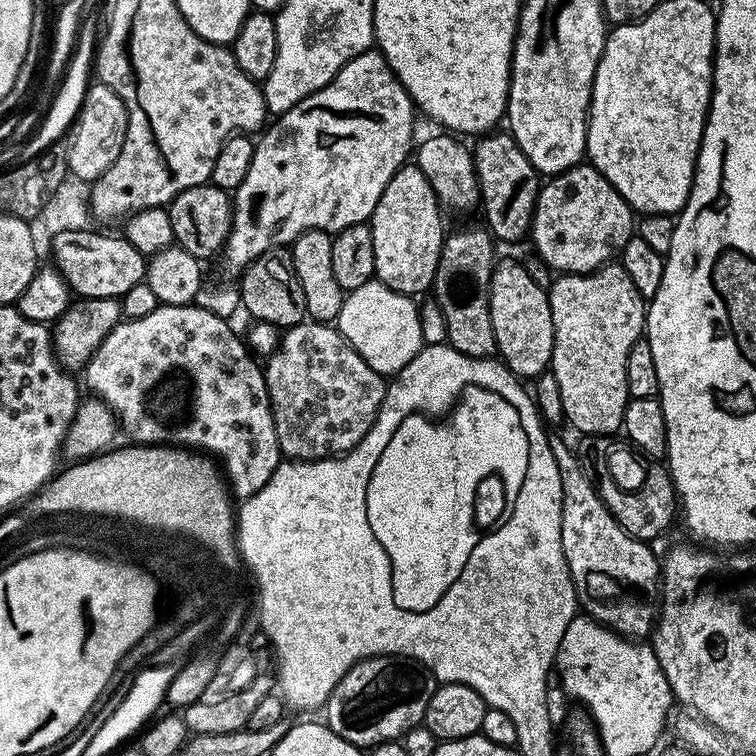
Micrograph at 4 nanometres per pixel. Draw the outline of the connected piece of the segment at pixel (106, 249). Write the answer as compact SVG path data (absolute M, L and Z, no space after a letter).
M92 231L64 232L54 237L50 245L52 256L56 259L54 267L64 277L69 289L77 297L90 300L97 300L98 298L115 300L122 298L126 294L126 290L138 286L145 279L146 258L123 235L107 236L104 232Z

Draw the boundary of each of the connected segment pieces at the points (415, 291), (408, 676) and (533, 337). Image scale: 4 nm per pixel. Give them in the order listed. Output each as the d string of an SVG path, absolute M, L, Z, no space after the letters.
M408 162L397 168L368 221L374 247L375 279L404 296L419 296L431 289L446 235L440 212L442 206L417 164Z
M390 656L357 660L328 696L326 723L334 734L365 750L387 740L400 740L408 729L423 721L433 687L428 669L420 664L409 666Z
M499 261L493 267L488 283L488 313L499 355L513 374L518 378L535 378L549 371L554 330L548 294L545 285L540 285L518 261Z

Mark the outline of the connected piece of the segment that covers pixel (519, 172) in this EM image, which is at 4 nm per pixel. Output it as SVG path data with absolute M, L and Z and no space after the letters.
M496 130L491 134L481 135L476 142L474 159L479 203L482 208L484 206L483 223L487 231L497 241L520 240L523 236L525 239L530 232L532 211L536 209L536 196L542 183L536 167L528 161L526 154L522 154L522 150L516 145L516 139L507 131Z

